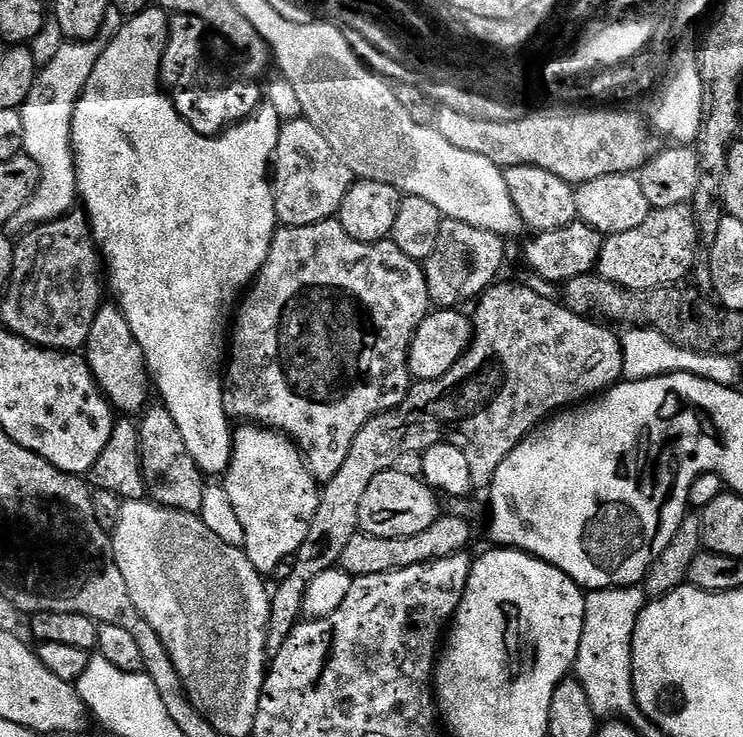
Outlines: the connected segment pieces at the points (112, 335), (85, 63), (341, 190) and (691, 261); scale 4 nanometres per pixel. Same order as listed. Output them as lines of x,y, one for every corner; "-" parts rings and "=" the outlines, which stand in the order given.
105,302
100,305
94,326
90,326
86,359
97,386
117,413
143,413
150,403
148,363
142,354
142,346
138,346
138,338
134,338
134,330
130,330
130,322
126,322
122,310
115,303
=
111,7
102,22
102,30
94,39
61,43
61,48
49,58
48,65
39,69
30,98
26,98
26,102
20,105
24,135
23,155
38,162
40,181
34,198
30,198
30,202
26,202
26,206
22,206
22,210
18,210
14,218
10,218
7,227
13,233
23,234
37,224
62,218
77,207
80,191
76,177
76,156
72,153
74,110
78,106
80,95
86,90
86,82
90,82
90,74
94,74
94,66
98,66
98,58
118,35
125,19
117,8
=
306,119
289,120
281,127
274,157
276,218
285,228
310,226
333,219
354,183
350,166
334,154
334,146
322,138
318,126
=
691,207
657,208
649,211
642,226
622,230
622,234
605,239
595,271
602,279
635,292
652,292
655,288
676,286
693,275
700,243
702,237

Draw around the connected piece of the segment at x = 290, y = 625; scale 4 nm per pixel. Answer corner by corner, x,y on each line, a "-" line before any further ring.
493,284
475,301
476,313
471,313
470,316
472,343
468,345
464,357
449,372
442,374
442,378
413,383
408,396
397,408
375,416
366,422
366,426
362,426
358,438
354,438
354,446
350,446
350,454
346,454
346,462
342,462
342,470
338,470
338,474
334,474
334,478
323,485
318,514
314,514
310,534
306,534
306,542
302,542
292,560
290,578
277,583
271,593
269,653
282,650
286,638
290,638
297,624
301,623
310,582
314,582
318,574
326,574
326,570
337,567
342,558
342,550
346,550
350,538
358,535
358,506
362,502
362,494
366,494
366,489
370,487
370,482
374,482
378,474
395,469
402,454
423,453
435,444
452,444
466,456
473,489
488,490
492,487
498,466
502,466
510,453
526,437
533,435
549,417
569,406
593,399
607,392
612,385
621,383
624,375
624,346
621,337
615,336
611,327
587,316
579,316
559,299
556,300
551,300
524,284

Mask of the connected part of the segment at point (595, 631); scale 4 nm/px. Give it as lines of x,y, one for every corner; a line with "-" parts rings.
643,587
631,588
597,588
589,591
584,597
584,625
582,626
582,642
578,646
574,678
586,690
586,698
590,698
590,706
598,718
608,718
612,712
612,672
631,673
632,670
632,639
634,626
642,614
646,603

